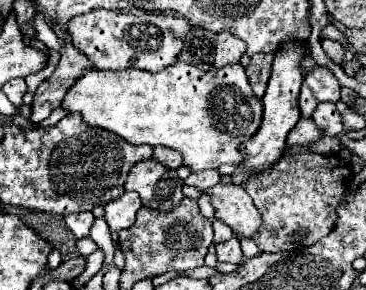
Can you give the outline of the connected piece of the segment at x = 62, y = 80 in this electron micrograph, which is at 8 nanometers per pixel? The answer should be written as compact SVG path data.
M51 23L51 29L63 41L61 59L59 59L59 65L55 67L53 75L47 77L39 85L39 89L33 97L33 113L29 117L33 123L47 119L53 109L61 107L61 99L65 97L65 91L81 77L81 71L95 69L93 63L89 63L89 59L85 59L85 55L81 55L81 51L77 51L71 45L71 41L67 39L67 31L61 31L61 27L57 27L57 23Z

